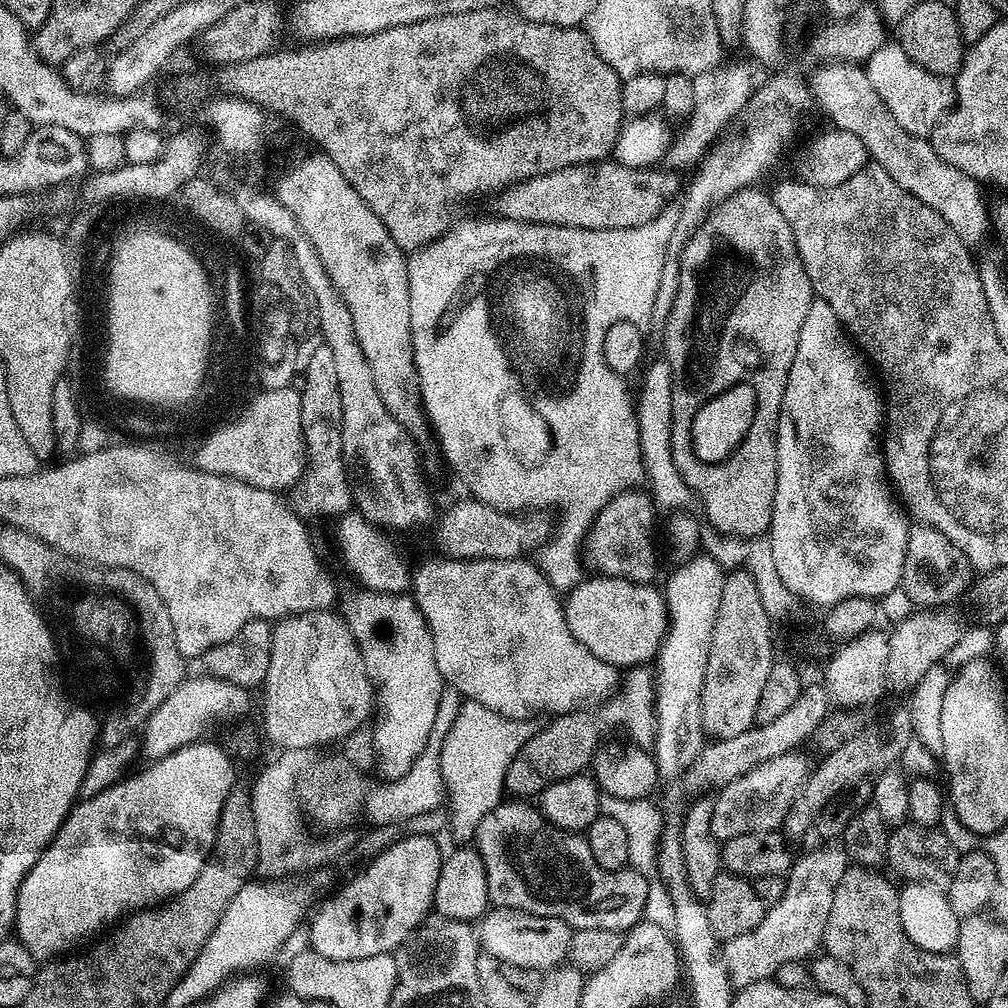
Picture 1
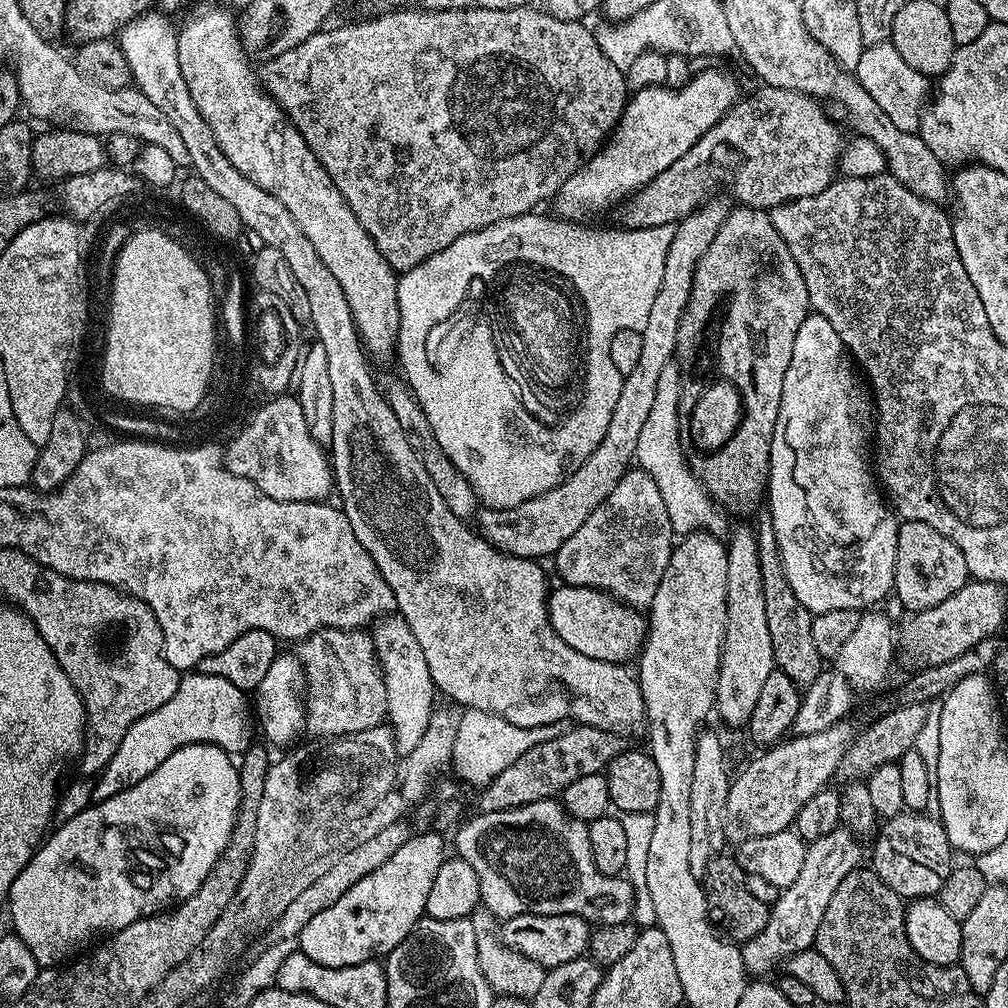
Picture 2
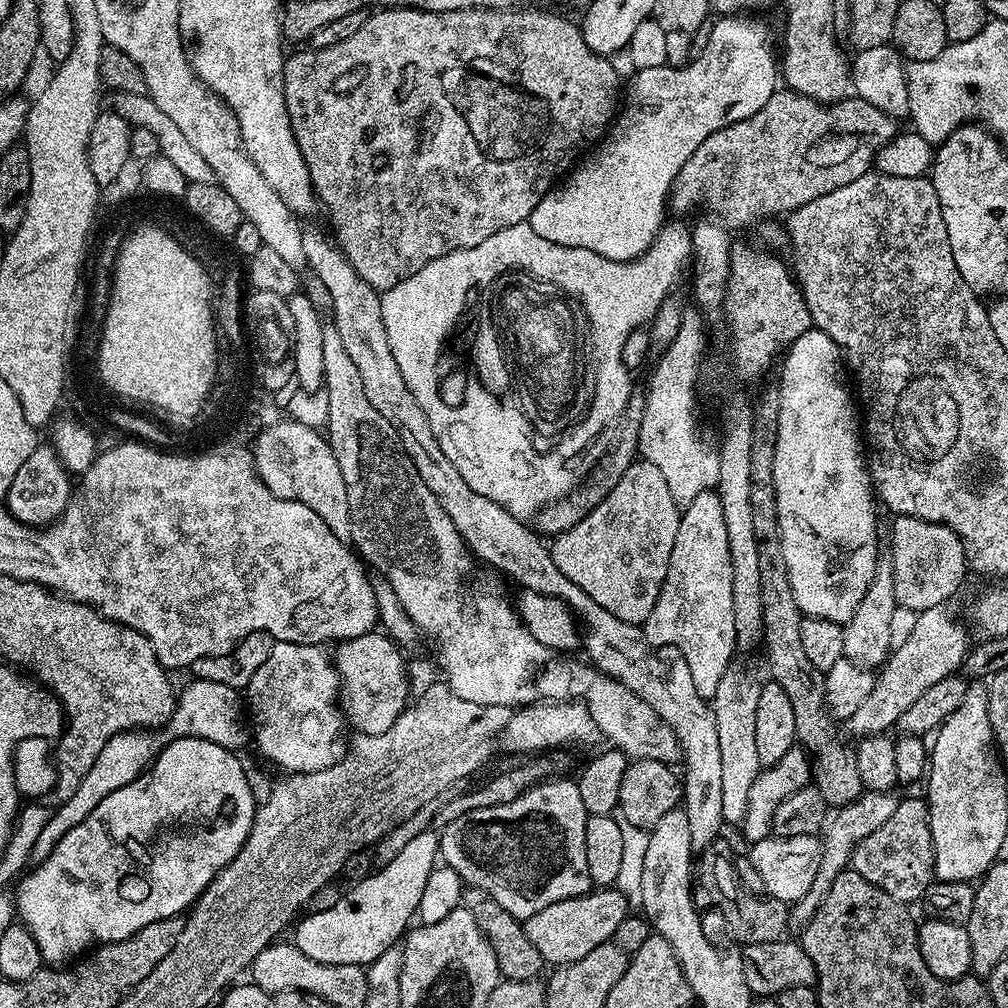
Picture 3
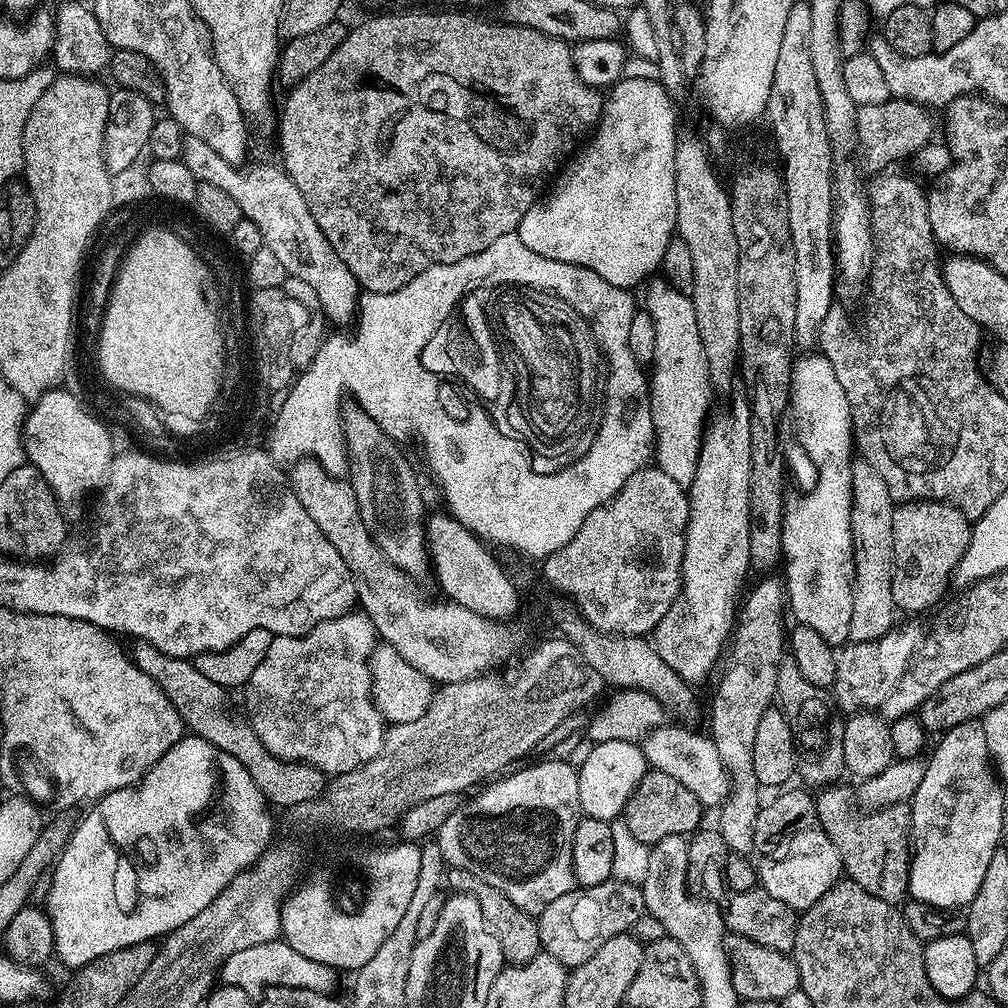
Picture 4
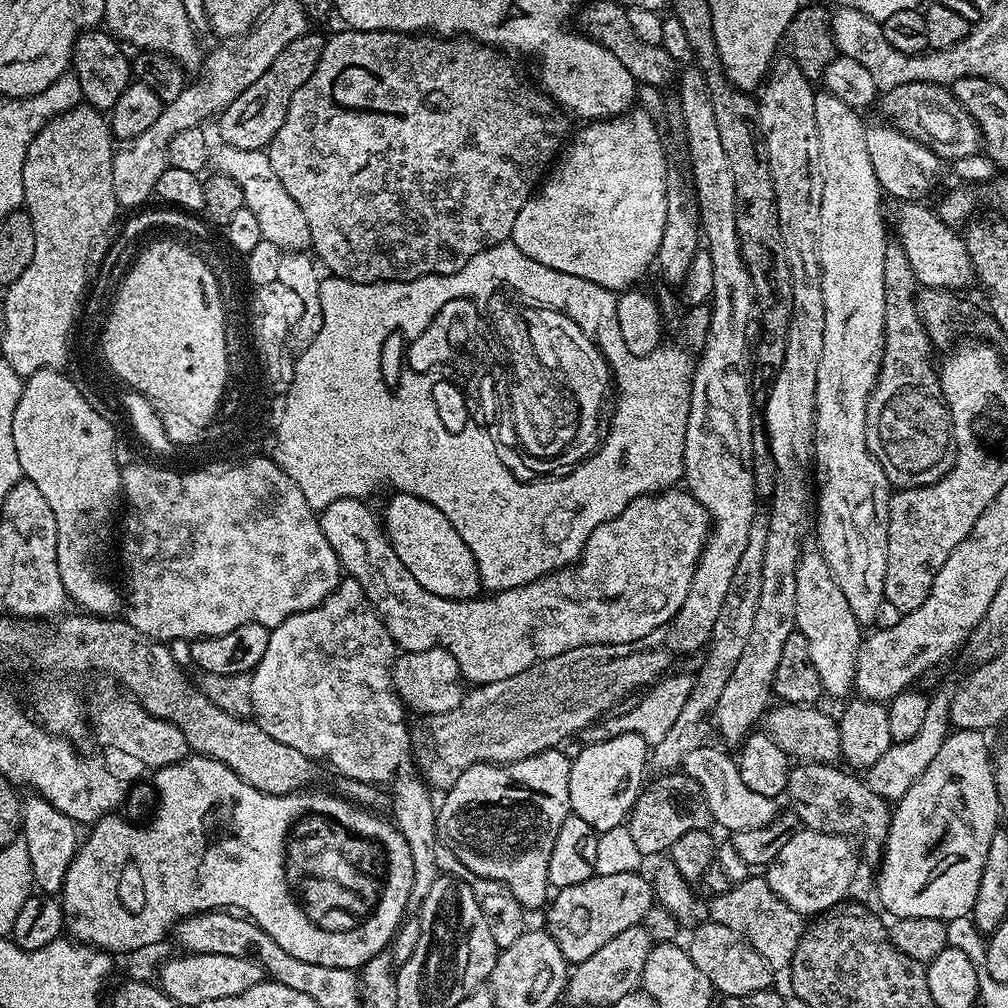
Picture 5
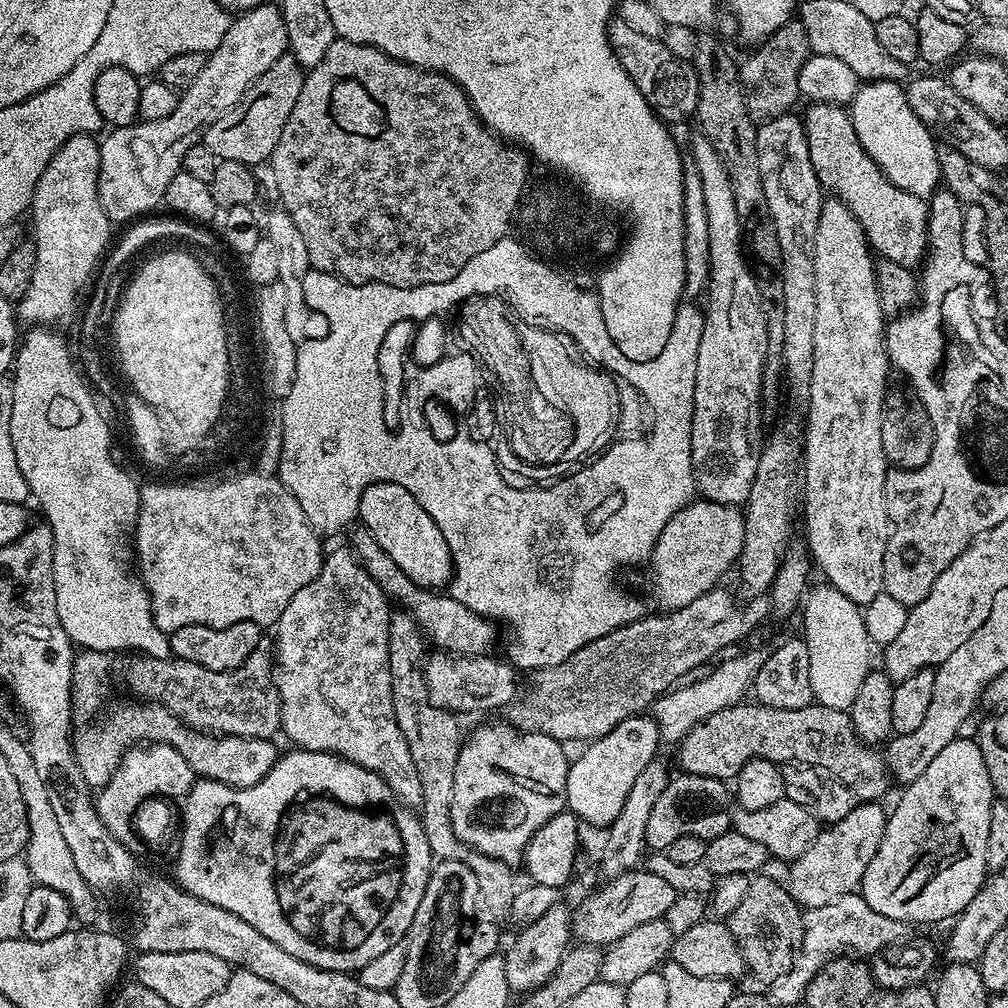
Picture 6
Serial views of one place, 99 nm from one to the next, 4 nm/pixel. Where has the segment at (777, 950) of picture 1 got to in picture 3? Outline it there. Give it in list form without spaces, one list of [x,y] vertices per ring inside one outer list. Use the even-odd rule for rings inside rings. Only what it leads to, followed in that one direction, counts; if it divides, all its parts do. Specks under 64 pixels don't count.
[[[866,790],[845,808],[835,809],[834,815],[836,817],[833,815],[827,821],[822,832],[820,865],[818,866],[818,874],[814,878],[814,886],[803,898],[791,905],[790,920],[793,925],[803,926],[807,924],[812,915],[820,909],[822,898],[830,890],[834,878],[838,878],[838,874],[851,865],[854,850],[866,837],[874,834],[874,830],[878,830],[878,826],[882,826],[882,822],[886,822],[886,818],[890,818],[890,814],[894,814],[898,803],[898,796],[896,795],[895,791],[870,792]]]

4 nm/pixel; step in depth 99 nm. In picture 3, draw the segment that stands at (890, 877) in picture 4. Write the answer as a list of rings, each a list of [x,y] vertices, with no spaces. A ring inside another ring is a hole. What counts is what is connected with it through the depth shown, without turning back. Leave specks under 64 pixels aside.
[[[901,799],[894,814],[874,830],[858,845],[852,855],[851,871],[862,874],[866,882],[874,882],[890,898],[900,900],[909,906],[927,893],[934,883],[936,874],[936,851],[932,841],[932,831],[928,821],[928,806],[923,799]]]

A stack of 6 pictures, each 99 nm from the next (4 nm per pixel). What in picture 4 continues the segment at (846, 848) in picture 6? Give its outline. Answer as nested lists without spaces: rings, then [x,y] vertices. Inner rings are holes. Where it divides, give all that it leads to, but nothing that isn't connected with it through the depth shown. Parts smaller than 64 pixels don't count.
[[[813,826],[790,837],[775,855],[759,861],[758,884],[765,892],[778,898],[778,902],[786,902],[786,906],[803,910],[814,906],[814,902],[818,902],[818,898],[822,898],[826,890],[830,890],[841,880],[843,872],[844,863],[834,842],[830,842],[827,832],[819,826]]]

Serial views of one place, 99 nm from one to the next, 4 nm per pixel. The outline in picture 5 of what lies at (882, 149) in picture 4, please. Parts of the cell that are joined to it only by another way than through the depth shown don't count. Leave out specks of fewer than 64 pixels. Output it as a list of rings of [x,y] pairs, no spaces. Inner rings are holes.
[[[902,82],[902,86],[894,86],[879,93],[879,108],[885,121],[890,122],[902,134],[928,147],[941,161],[951,162],[981,151],[980,128],[958,102],[958,98],[954,98],[943,84]]]

